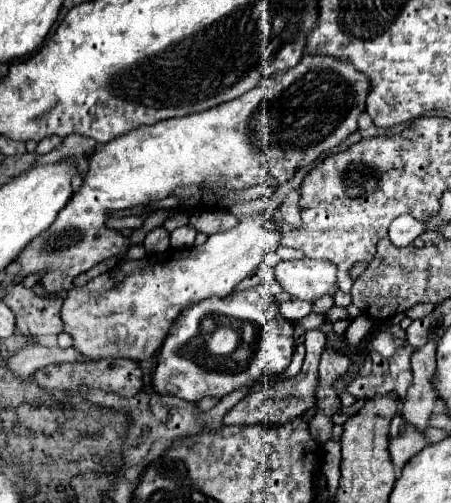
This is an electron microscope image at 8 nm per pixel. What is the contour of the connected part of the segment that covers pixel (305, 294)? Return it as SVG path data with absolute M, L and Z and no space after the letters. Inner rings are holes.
M290 260L278 262L274 268L276 282L292 296L300 300L314 300L336 286L336 270L330 262L322 260Z

